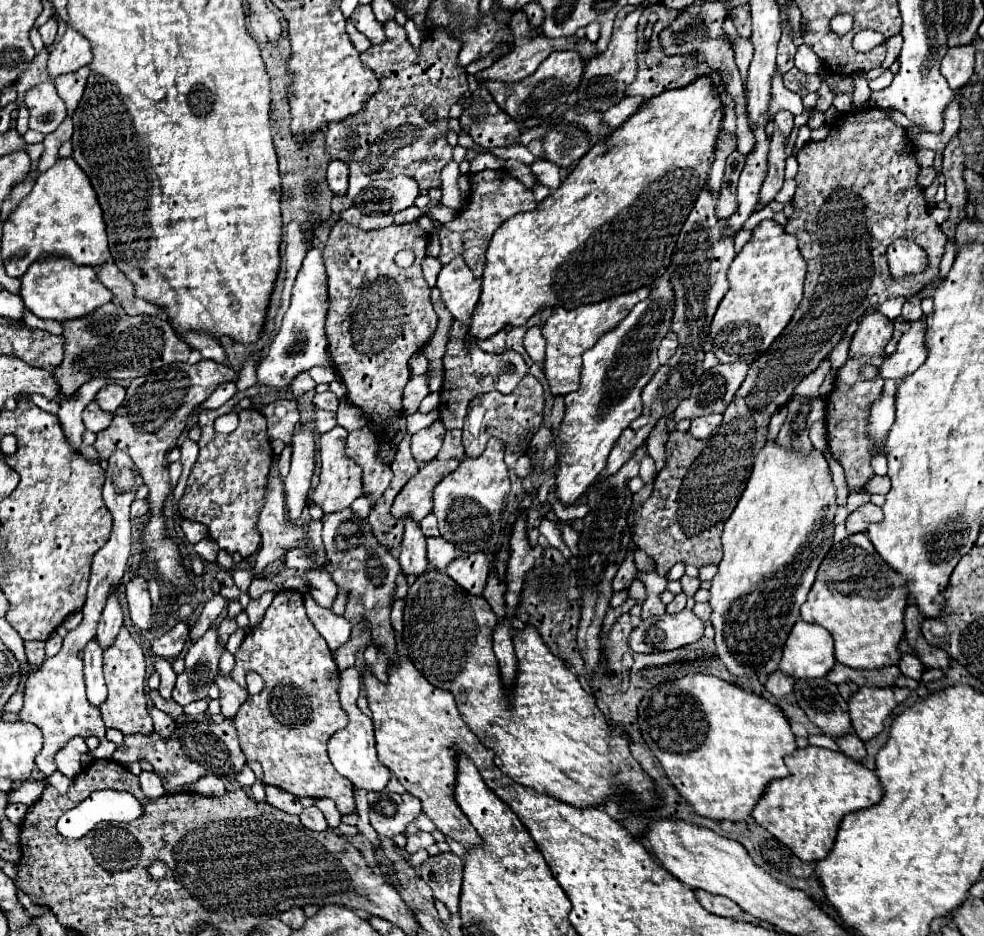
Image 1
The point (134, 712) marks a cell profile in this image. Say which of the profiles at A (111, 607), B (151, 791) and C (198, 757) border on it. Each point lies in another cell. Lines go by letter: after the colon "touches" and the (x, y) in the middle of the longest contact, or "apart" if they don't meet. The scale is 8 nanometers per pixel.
A: touches (113, 639)
B: apart
C: touches (139, 733)

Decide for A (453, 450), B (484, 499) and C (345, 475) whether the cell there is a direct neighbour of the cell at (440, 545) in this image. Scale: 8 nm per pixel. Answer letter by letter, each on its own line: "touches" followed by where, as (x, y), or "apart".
A: apart
B: touches (450, 543)
C: apart

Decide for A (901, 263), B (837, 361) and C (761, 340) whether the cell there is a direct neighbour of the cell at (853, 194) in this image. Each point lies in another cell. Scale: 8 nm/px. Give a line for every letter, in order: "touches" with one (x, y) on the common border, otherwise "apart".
A: touches (916, 245)
B: touches (832, 348)
C: touches (803, 291)

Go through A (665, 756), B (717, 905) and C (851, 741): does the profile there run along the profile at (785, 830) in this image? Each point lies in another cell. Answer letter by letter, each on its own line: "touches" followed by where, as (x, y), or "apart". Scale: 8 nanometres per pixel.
A: touches (775, 779)
B: apart
C: touches (851, 757)

